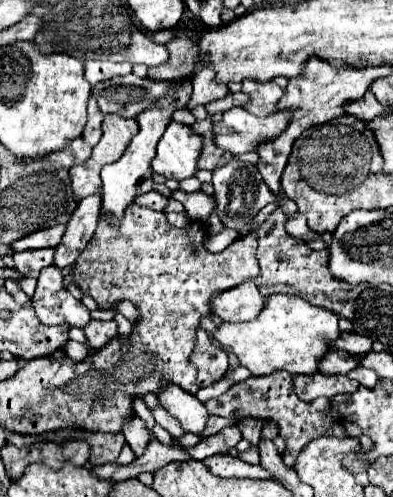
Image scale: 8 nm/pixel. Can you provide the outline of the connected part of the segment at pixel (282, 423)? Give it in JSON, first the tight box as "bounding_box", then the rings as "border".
{"bounding_box":[206,372,346,466],"border":[[[272,372],[268,376],[250,376],[242,382],[238,382],[236,386],[228,388],[220,398],[208,400],[206,408],[210,414],[216,416],[224,416],[224,418],[236,418],[242,420],[246,416],[254,416],[254,418],[262,418],[262,420],[274,420],[278,424],[280,436],[286,440],[286,454],[284,454],[284,464],[292,466],[298,458],[298,452],[302,452],[302,448],[320,436],[326,436],[332,432],[332,424],[338,436],[338,428],[340,428],[340,436],[346,436],[345,428],[341,422],[336,422],[329,414],[329,400],[320,397],[313,402],[302,402],[292,388],[292,374],[290,372]]]}

